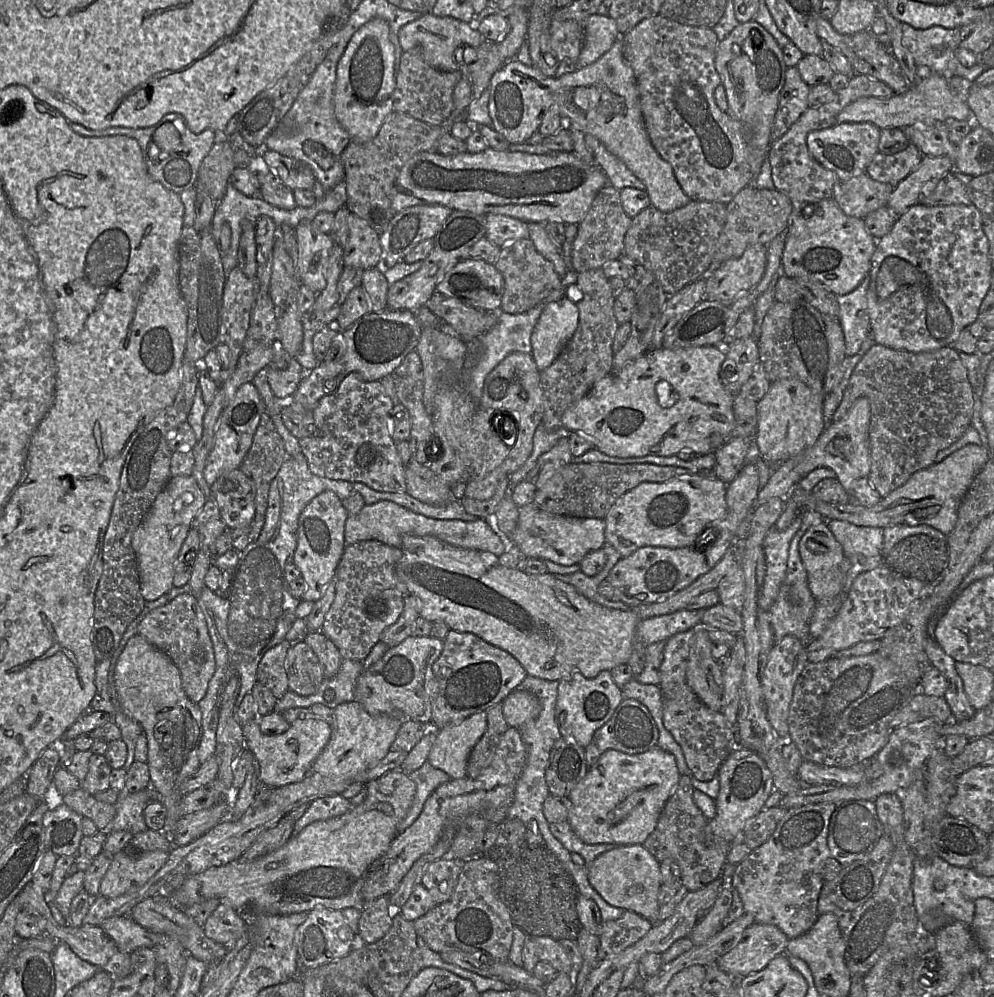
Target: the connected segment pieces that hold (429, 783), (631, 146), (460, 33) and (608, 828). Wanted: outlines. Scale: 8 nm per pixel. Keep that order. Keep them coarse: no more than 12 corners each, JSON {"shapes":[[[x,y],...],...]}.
{"shapes":[[[427,760],[409,777],[416,784],[397,834],[413,824],[432,792],[451,779]],[[621,38],[547,77],[490,79],[491,127],[525,143],[547,112],[595,136],[672,212],[691,198],[645,128]],[[423,14],[398,32],[435,69],[457,71],[455,52],[485,39],[472,22]],[[607,750],[565,798],[587,844],[643,844],[679,778]]]}

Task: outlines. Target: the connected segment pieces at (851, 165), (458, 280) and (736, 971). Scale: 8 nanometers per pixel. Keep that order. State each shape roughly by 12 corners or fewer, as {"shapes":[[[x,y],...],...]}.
{"shapes":[[[842,122],[812,131],[811,155],[841,180],[865,173],[881,129]],[[471,258],[435,290],[486,312],[502,310],[504,278]],[[754,923],[716,962],[734,979],[786,951],[777,926]]]}

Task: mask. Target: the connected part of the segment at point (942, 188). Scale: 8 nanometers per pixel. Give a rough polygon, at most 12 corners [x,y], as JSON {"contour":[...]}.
{"contour":[[953,171],[921,202],[972,204],[967,182]]}

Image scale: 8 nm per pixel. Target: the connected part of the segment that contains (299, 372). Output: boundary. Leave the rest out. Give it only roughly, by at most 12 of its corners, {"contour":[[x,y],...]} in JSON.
{"contour":[[296,358],[284,370],[265,367],[272,393],[290,400],[306,375]]}

